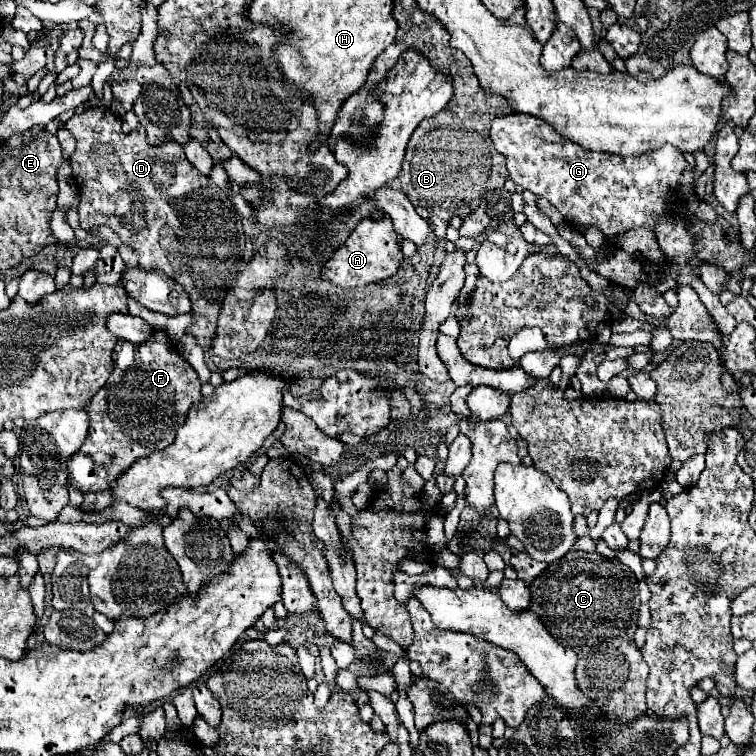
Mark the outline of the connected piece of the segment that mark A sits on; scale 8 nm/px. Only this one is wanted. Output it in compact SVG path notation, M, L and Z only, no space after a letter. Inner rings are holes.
M382 217L380 221L374 219L362 219L358 227L348 235L348 239L332 251L328 261L322 265L322 279L348 289L348 287L366 287L370 283L384 281L384 277L392 277L404 255L400 249L400 237L394 233L392 221L388 217Z

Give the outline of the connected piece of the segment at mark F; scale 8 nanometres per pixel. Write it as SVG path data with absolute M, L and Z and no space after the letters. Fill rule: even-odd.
M154 329L152 337L148 337L144 343L138 343L138 345L128 341L118 341L112 351L112 359L114 359L114 365L106 385L96 391L96 395L88 405L90 409L86 409L90 411L88 413L90 429L88 429L86 441L82 443L78 453L74 453L74 457L70 457L68 461L68 485L72 485L82 493L108 489L110 483L118 479L120 473L124 473L134 461L138 461L140 457L148 457L154 451L166 449L176 439L178 427L186 421L186 413L190 405L202 399L200 379L196 371L176 351L174 343L168 339L168 335L162 329Z

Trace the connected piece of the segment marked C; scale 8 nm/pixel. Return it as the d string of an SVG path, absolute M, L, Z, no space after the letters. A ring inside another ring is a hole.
M570 551L562 561L550 563L550 567L536 577L536 581L530 585L534 607L532 611L542 619L546 629L562 643L570 645L578 653L578 667L576 667L576 679L580 689L594 701L594 707L588 709L588 715L602 711L612 721L632 721L640 715L644 715L646 709L646 677L648 677L648 665L642 659L640 649L634 643L634 631L638 629L638 579L626 565L622 565L618 559L606 559L602 555L584 553L584 551Z

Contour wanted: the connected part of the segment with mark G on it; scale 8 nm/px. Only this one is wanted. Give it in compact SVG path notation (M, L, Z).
M518 113L494 119L490 139L496 151L506 157L510 179L516 185L532 191L536 197L548 199L564 217L572 217L578 225L598 227L610 243L624 231L642 225L654 227L656 215L670 213L666 195L674 195L674 187L688 167L674 145L664 145L636 157L588 151L570 141L562 141L558 133L552 133L550 125L542 125L536 117Z

